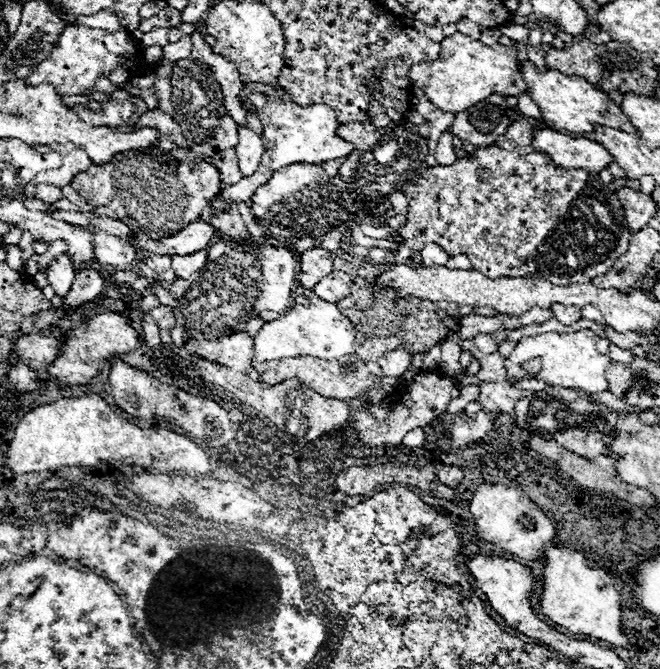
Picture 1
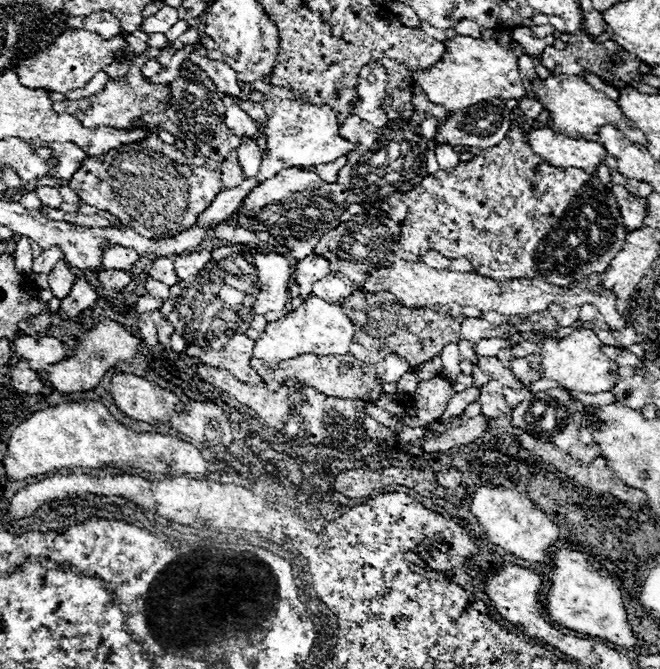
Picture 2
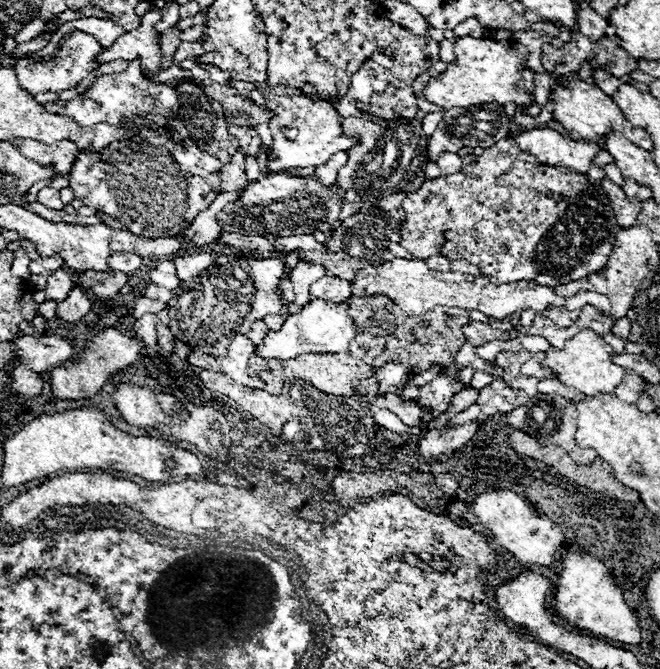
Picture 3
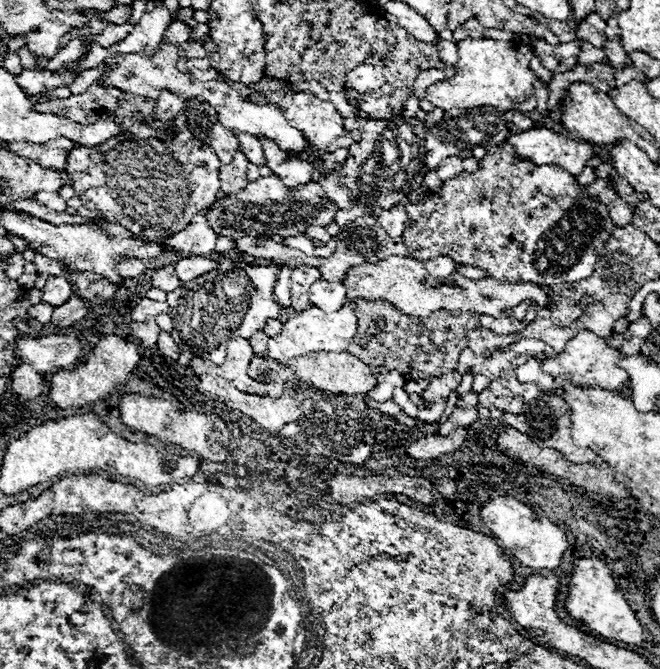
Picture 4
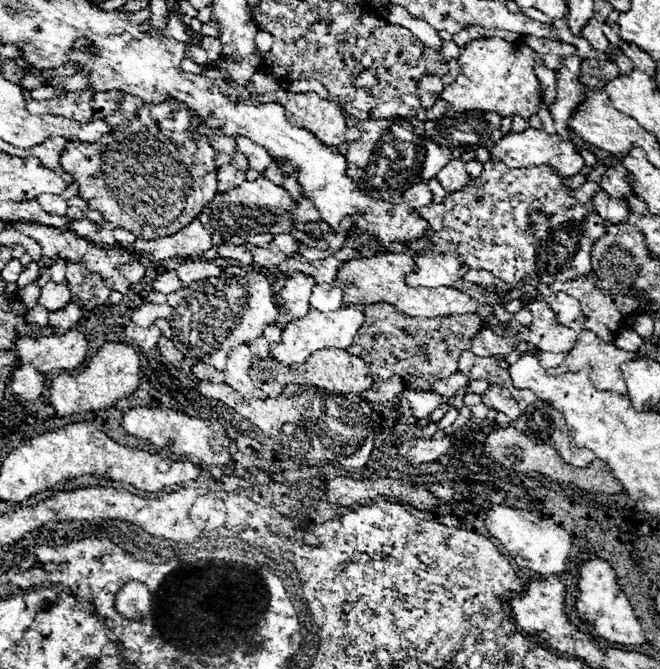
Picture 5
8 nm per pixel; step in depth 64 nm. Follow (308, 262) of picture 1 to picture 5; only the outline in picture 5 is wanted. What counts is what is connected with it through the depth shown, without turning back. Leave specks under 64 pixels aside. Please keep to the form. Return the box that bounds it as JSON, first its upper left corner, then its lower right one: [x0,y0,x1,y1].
[282,272,316,318]

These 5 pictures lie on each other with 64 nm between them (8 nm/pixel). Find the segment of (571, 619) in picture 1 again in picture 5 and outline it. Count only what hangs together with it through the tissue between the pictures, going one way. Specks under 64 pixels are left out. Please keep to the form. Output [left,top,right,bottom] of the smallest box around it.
[574,560,644,644]

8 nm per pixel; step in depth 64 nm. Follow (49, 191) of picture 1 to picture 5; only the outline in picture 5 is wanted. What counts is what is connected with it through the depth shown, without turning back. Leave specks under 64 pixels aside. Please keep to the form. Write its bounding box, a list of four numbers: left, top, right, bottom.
[36,194,68,216]

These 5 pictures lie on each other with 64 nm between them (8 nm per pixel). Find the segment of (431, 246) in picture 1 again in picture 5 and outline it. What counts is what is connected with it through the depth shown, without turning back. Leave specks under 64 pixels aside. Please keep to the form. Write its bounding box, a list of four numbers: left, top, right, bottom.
[406,254,512,322]

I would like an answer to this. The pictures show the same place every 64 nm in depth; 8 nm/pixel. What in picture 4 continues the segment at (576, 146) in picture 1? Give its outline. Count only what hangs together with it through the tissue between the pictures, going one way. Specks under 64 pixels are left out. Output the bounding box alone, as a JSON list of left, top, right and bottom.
[508,128,594,174]

